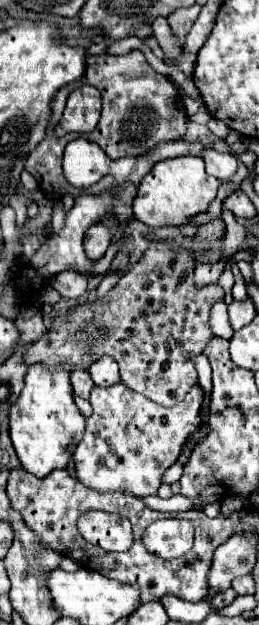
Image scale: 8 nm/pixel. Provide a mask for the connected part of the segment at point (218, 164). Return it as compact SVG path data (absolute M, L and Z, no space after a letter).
M208 147L204 149L202 159L206 163L206 173L220 181L230 179L238 171L238 157L232 153L218 153Z

